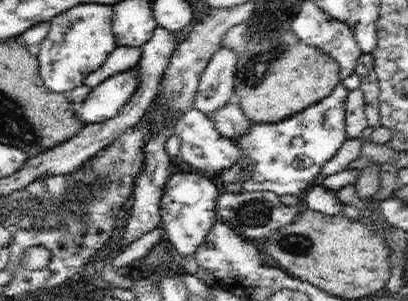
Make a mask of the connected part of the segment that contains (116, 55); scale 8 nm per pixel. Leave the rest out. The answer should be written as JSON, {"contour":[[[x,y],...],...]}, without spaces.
{"contour":[[[118,45],[109,53],[105,62],[97,70],[89,74],[89,77],[85,78],[84,85],[93,89],[101,85],[101,82],[109,77],[125,72],[130,68],[136,68],[141,55],[142,49],[139,47]]]}

